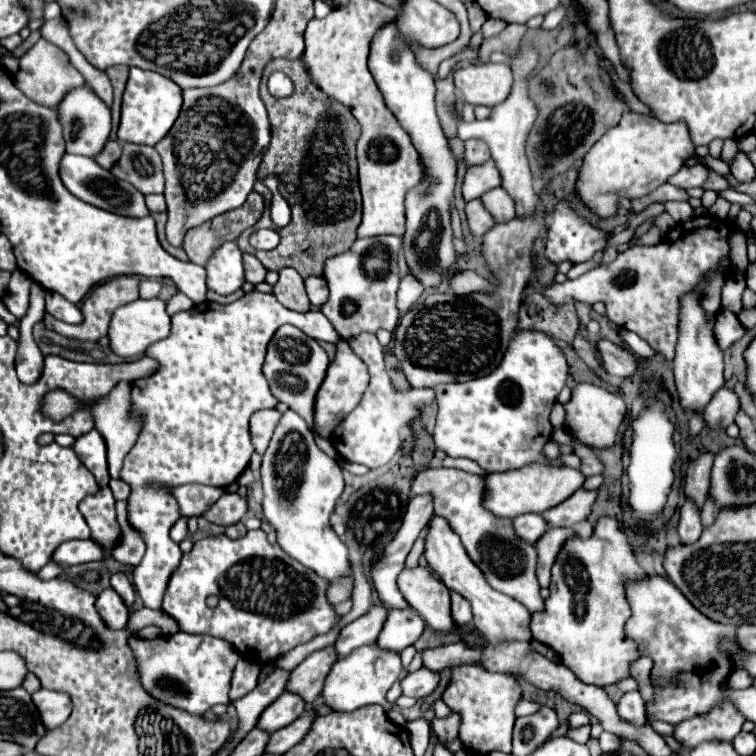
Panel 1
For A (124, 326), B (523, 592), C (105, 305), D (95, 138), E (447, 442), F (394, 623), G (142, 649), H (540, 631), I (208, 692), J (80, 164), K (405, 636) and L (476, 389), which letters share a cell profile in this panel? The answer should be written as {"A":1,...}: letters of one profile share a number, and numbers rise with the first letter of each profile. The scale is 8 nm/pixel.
{"A":1,"B":2,"C":3,"D":4,"E":5,"F":6,"G":7,"H":8,"I":7,"J":9,"K":6,"L":5}

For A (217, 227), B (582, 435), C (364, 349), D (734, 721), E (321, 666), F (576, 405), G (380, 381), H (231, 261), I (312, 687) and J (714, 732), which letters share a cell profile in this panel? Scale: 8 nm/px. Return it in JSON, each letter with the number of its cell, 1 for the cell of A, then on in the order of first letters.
{"A":1,"B":2,"C":3,"D":4,"E":5,"F":2,"G":3,"H":6,"I":5,"J":4}

